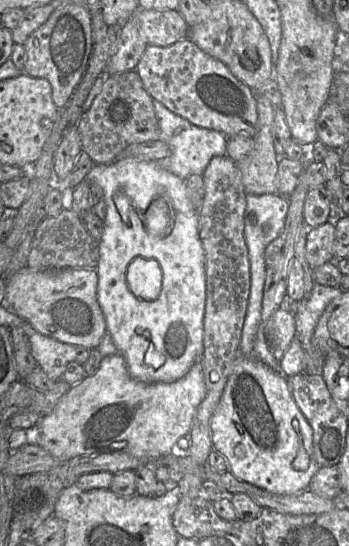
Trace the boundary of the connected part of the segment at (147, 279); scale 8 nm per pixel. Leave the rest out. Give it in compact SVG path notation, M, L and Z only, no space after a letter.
M134 258L127 267L126 279L131 292L141 300L155 300L161 291L162 271L153 258Z

